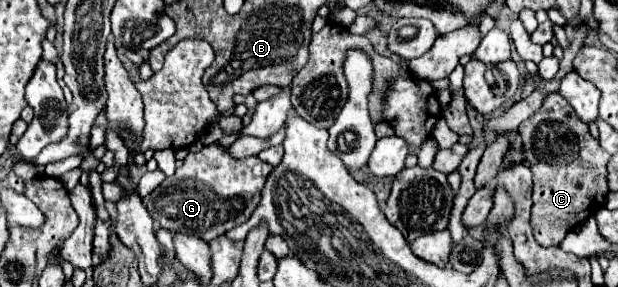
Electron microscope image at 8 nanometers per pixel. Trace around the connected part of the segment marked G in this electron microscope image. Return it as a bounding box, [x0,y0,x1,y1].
[148,143,274,241]

